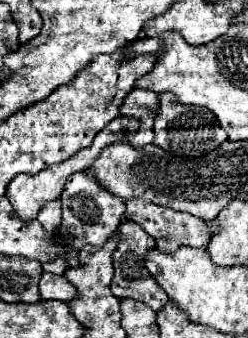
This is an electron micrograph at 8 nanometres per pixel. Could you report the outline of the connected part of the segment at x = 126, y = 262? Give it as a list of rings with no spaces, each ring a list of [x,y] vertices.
[[[127,219],[119,225],[119,233],[121,233],[121,241],[119,241],[119,245],[117,245],[117,251],[113,253],[115,277],[113,277],[113,281],[111,281],[111,293],[113,293],[115,297],[119,297],[119,299],[131,297],[131,299],[143,301],[143,303],[147,303],[155,313],[159,313],[159,311],[167,305],[169,297],[167,297],[167,293],[159,287],[159,283],[151,277],[149,269],[145,267],[145,255],[155,249],[155,239],[151,239],[151,235],[147,235],[137,223],[127,221]]]

